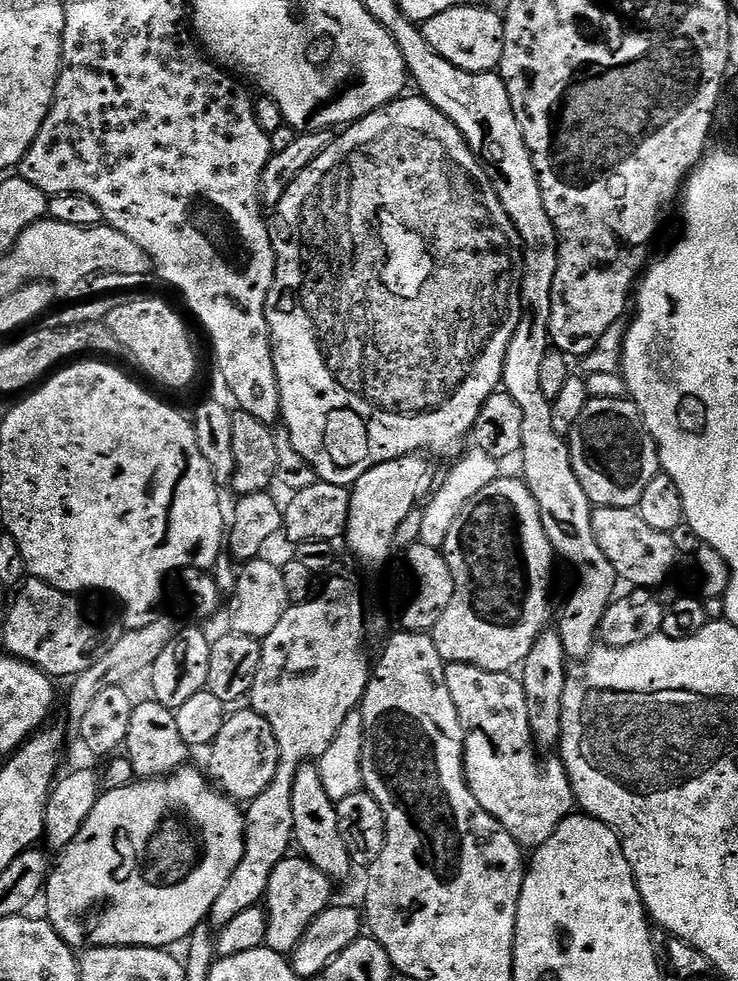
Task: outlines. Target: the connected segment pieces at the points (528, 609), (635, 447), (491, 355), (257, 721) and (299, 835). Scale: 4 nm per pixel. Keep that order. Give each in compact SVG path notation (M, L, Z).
M504 479L482 486L482 490L462 506L458 518L454 518L454 526L450 526L446 534L442 551L454 578L454 598L450 598L450 606L446 606L430 633L434 646L438 646L438 654L448 664L473 664L491 672L519 669L540 633L549 627L552 575L558 565L530 490L523 479Z
M590 398L566 439L574 474L578 474L578 482L582 482L582 490L586 490L593 506L636 508L642 490L646 490L661 471L656 443L644 429L640 411L631 399Z
M419 94L401 95L384 107L374 110L369 116L363 116L361 120L354 124L349 124L333 139L331 144L306 166L290 182L286 194L274 206L276 212L276 224L268 224L268 239L272 242L272 251L274 253L274 271L272 274L272 284L268 287L268 296L264 302L264 314L268 323L268 333L272 339L272 362L276 371L276 382L280 391L280 415L282 417L283 427L286 429L288 438L292 442L292 451L298 457L301 456L306 463L312 464L312 468L317 472L320 480L330 482L334 486L348 488L355 484L366 470L378 466L387 460L393 460L399 456L409 456L411 454L420 454L433 452L436 456L444 456L447 452L452 452L460 444L463 436L467 437L472 428L476 425L476 419L486 398L490 398L492 392L501 387L504 378L504 351L508 348L508 343L514 330L516 321L520 319L520 293L518 291L518 260L512 257L512 240L514 241L514 232L508 223L502 202L498 202L498 194L492 185L492 177L488 175L488 169L477 160L475 154L468 149L468 144L462 138L458 126L446 118L428 100Z
M251 710L236 712L233 716L231 713L225 719L218 738L210 745L208 754L206 775L209 781L225 797L236 802L250 802L255 796L262 794L262 790L266 790L266 786L274 778L280 761L278 742L274 738L274 730L270 730L270 722L266 722L262 714Z
M315 763L303 764L294 774L294 790L292 791L292 809L294 810L295 847L299 855L309 860L314 867L326 874L329 880L339 882L354 871L354 865L346 846L342 842L342 834L338 834L338 814L336 801L326 794L320 781L320 769Z

